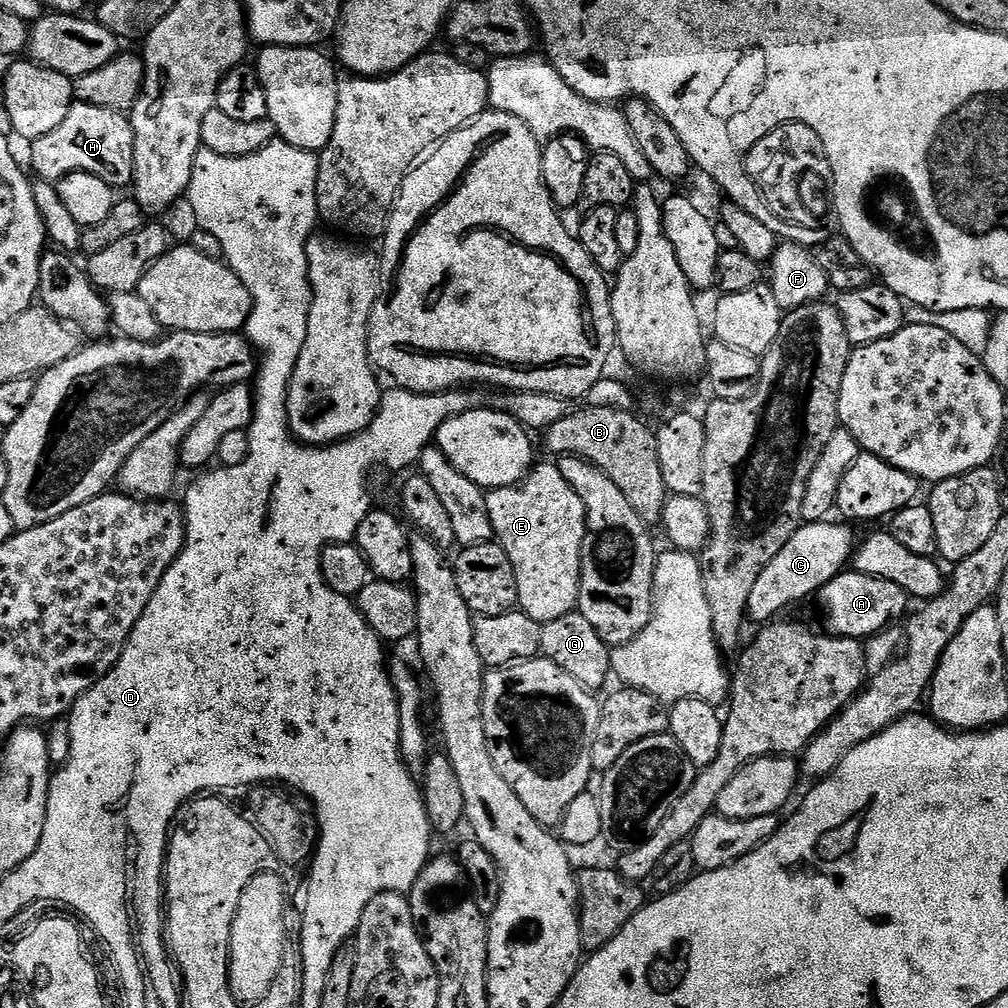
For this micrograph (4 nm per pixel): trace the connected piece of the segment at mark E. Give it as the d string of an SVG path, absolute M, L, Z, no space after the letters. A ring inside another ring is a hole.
M555 463L539 464L519 484L491 489L486 495L486 510L490 510L492 535L514 566L519 611L545 624L562 618L580 603L580 551L586 534L586 510Z

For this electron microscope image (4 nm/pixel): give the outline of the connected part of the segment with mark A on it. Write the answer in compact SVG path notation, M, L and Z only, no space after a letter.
M845 570L830 582L826 582L826 586L818 593L819 600L824 607L823 627L831 635L845 636L858 641L891 629L895 620L903 621L910 603L908 592L902 590L902 586L886 582L886 578L874 578L870 574L862 574L855 570Z

